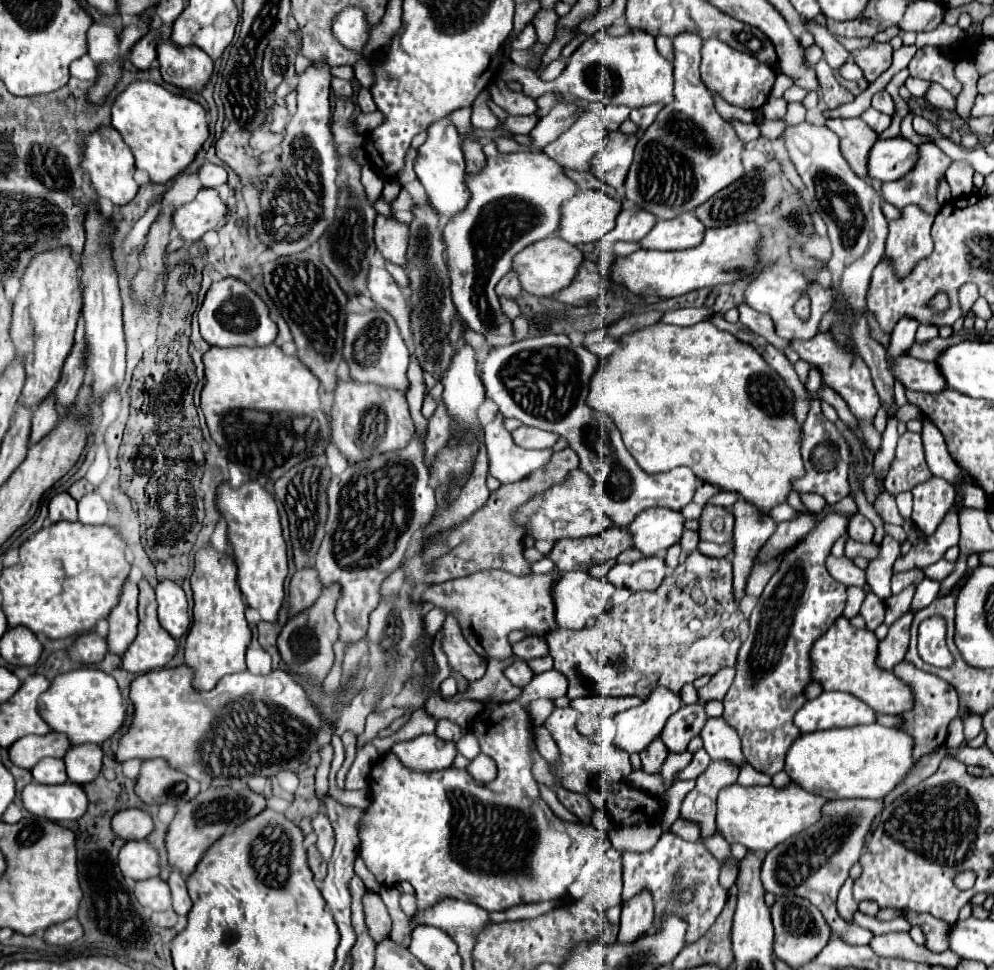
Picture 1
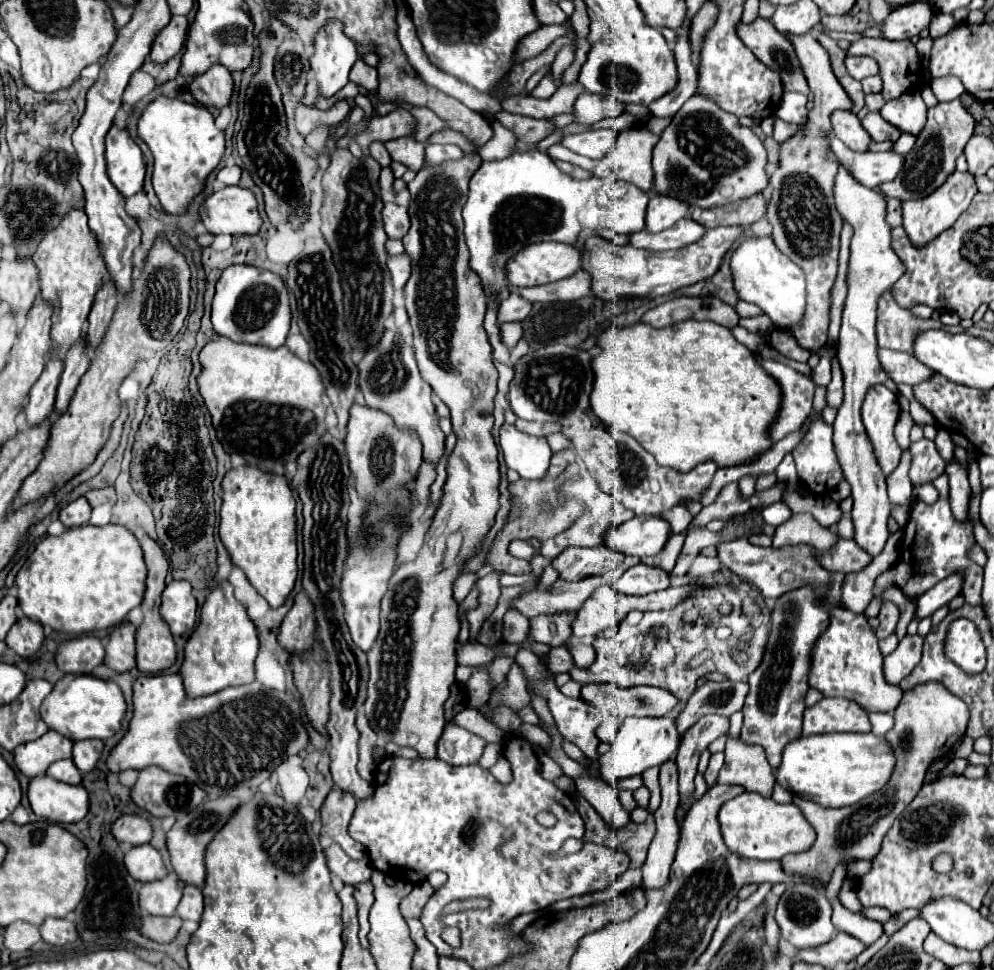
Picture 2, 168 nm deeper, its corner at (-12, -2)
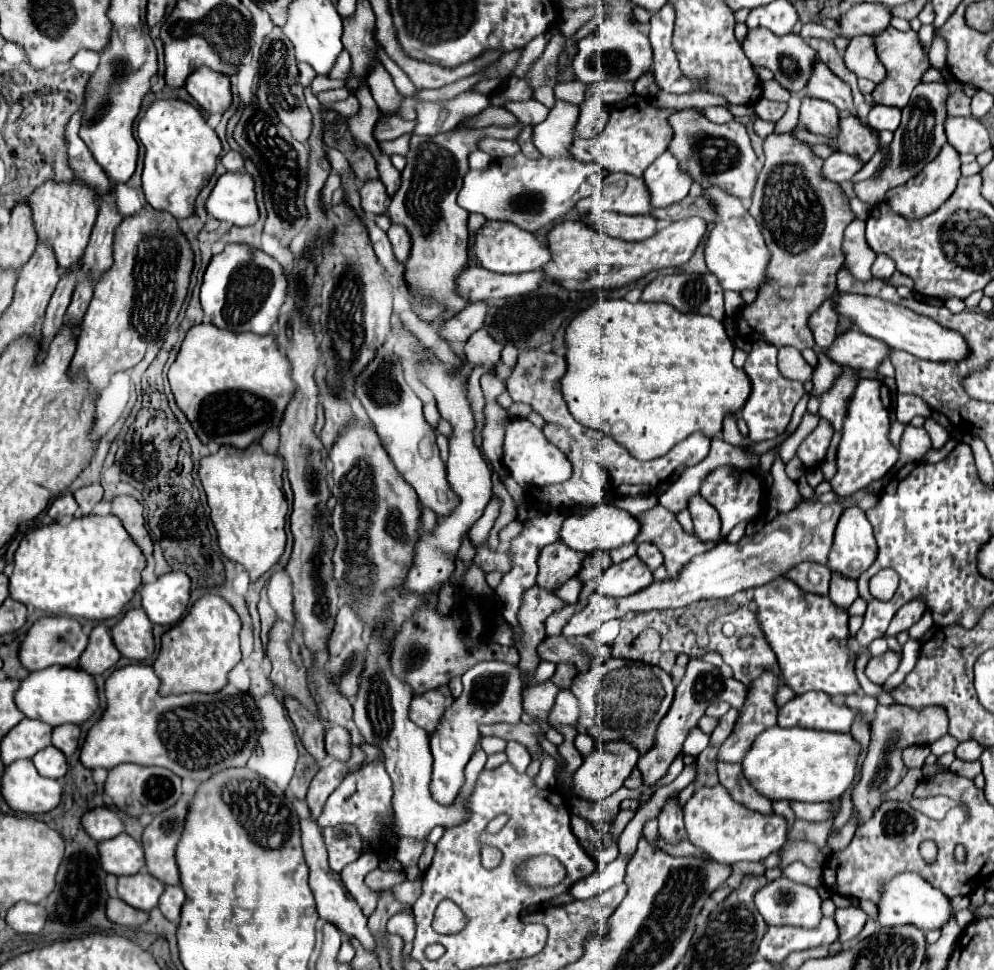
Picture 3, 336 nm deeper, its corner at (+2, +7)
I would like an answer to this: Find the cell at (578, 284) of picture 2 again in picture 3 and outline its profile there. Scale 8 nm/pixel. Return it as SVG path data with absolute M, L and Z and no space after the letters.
M468 267L458 279L458 291L468 301L494 301L500 297L516 297L534 291L544 281L544 271L518 275L500 275L484 267Z

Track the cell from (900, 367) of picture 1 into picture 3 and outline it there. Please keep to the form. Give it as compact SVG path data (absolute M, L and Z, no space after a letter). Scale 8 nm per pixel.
M852 327L836 337L826 355L838 365L876 371L884 359L890 359L890 351L880 339L870 339L870 335L862 335L862 331L854 331Z

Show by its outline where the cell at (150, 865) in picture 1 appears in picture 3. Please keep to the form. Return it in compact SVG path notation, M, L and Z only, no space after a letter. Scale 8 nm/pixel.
M128 833L98 843L100 861L106 873L112 875L136 875L144 869L144 849Z

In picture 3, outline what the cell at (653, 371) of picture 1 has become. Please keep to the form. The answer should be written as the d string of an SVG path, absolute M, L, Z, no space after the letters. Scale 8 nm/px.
M612 299L612 301L598 301L592 307L588 307L586 311L578 313L572 323L566 329L566 345L568 345L568 353L566 353L566 361L568 361L568 371L562 377L562 393L564 399L568 403L570 413L574 415L574 419L586 427L598 429L606 435L610 435L612 439L616 439L620 445L624 445L638 461L650 461L656 457L666 455L676 443L680 443L682 439L690 437L694 431L706 435L708 439L714 439L716 435L722 433L722 423L726 415L734 415L738 413L746 399L750 397L750 379L746 379L746 373L742 369L736 369L732 365L732 341L728 339L724 327L720 321L716 321L714 317L708 315L698 315L698 313L680 313L674 307L666 305L666 303L628 303L624 299Z

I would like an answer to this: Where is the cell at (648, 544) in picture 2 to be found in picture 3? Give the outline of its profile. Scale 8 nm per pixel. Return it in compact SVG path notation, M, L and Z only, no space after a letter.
M598 505L586 513L570 515L562 527L562 541L574 551L582 551L582 553L592 553L600 549L610 551L622 547L624 543L632 543L638 537L638 531L640 531L640 523L628 511L614 505Z

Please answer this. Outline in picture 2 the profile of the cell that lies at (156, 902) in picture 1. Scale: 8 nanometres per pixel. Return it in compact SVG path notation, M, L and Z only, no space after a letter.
M174 872L164 876L162 880L142 884L138 892L140 910L154 916L172 916L176 912L180 898L182 898L182 882L176 878Z

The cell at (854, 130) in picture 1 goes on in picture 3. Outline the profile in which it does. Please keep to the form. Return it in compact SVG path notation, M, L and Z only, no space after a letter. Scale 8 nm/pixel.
M804 97L800 107L800 123L822 137L834 137L838 135L838 109L822 99Z

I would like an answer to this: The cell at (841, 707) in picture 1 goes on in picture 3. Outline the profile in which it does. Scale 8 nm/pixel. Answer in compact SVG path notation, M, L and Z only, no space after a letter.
M808 691L796 695L784 707L780 707L778 725L780 727L806 727L820 731L840 731L848 733L854 723L856 713L844 703L824 691Z

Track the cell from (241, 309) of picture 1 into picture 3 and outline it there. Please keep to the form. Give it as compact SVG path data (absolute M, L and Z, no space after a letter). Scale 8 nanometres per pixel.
M236 243L226 245L222 253L210 259L200 287L200 301L206 319L210 319L216 327L234 333L252 331L258 335L268 335L284 297L286 279L280 263L264 251Z

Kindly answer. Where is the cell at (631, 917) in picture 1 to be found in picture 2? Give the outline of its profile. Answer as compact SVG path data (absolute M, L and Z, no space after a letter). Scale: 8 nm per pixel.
M672 760L664 762L660 766L660 788L662 788L662 802L658 806L658 810L654 812L656 818L656 836L650 844L648 850L648 858L642 866L642 888L662 888L668 882L668 874L670 874L670 866L676 854L676 844L680 838L680 828L676 822L676 808L678 808L678 800L676 800L676 764L672 764Z

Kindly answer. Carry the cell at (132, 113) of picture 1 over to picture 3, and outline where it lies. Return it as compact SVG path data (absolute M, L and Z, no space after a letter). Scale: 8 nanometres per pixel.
M154 99L138 123L138 137L146 147L142 171L146 201L158 211L172 213L176 219L188 217L194 211L198 191L212 177L222 151L216 131L192 103L182 99Z

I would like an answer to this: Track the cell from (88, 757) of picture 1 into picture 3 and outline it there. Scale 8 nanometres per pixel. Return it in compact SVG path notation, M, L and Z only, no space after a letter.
M60 725L52 731L52 745L58 747L66 757L70 757L78 749L80 727L78 725Z

